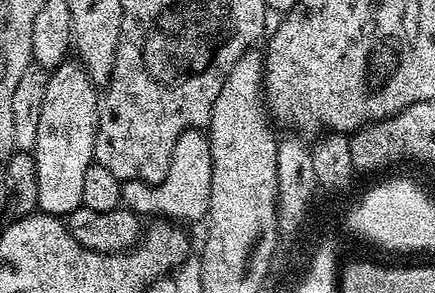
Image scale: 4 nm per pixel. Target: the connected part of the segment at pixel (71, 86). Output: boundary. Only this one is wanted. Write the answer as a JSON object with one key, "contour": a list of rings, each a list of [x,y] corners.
{"contour":[[[65,62],[51,69],[46,82],[46,94],[42,98],[42,115],[38,117],[38,138],[34,149],[38,174],[36,206],[45,216],[66,218],[75,208],[82,205],[82,181],[86,170],[94,162],[94,142],[100,117],[100,102],[97,85],[93,84],[92,79],[88,77],[83,64]]]}

